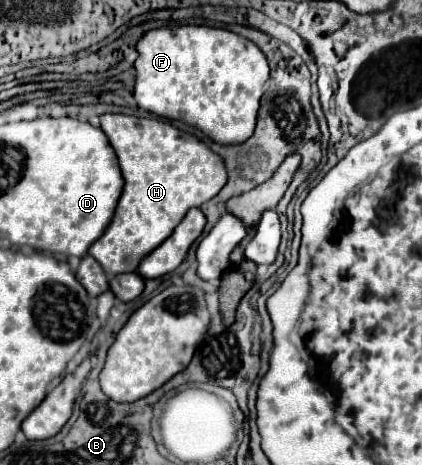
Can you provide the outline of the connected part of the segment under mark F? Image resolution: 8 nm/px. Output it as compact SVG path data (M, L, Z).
M181 25L181 27L161 27L145 33L137 43L139 59L135 61L137 81L135 81L135 101L143 111L149 111L171 121L181 121L203 131L209 139L219 145L241 145L253 135L257 125L257 113L261 107L263 87L269 79L269 65L263 51L249 39L203 25Z

